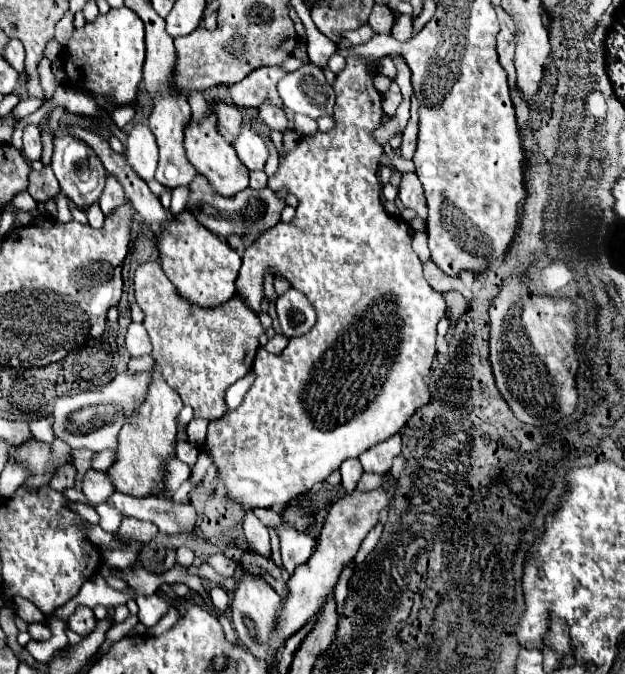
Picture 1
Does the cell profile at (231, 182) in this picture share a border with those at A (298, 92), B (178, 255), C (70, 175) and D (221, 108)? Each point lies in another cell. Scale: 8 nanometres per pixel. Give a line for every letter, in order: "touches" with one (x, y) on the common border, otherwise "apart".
A: apart
B: apart
C: apart
D: touches (218, 129)

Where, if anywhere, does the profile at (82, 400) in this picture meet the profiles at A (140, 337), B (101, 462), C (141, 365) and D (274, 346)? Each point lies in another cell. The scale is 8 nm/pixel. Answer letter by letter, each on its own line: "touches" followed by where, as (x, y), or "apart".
A: apart
B: touches (105, 450)
C: touches (136, 372)
D: apart

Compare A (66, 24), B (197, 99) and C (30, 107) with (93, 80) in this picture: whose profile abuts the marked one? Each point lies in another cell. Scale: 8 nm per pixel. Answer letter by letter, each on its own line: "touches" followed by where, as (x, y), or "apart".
A: touches (70, 38)
B: apart
C: apart

